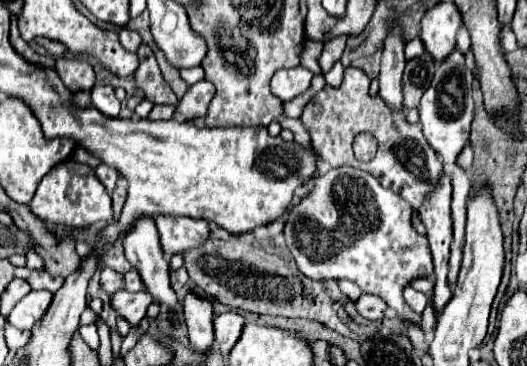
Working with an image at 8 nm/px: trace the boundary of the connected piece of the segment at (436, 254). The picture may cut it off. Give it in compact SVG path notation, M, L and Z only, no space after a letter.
M444 174L438 190L434 190L434 194L426 198L426 206L418 210L420 220L428 230L428 240L432 248L432 262L434 262L432 308L436 310L436 314L440 314L448 304L448 300L452 298L452 288L448 284L448 256L452 242L450 198L452 198L452 184L448 174Z

